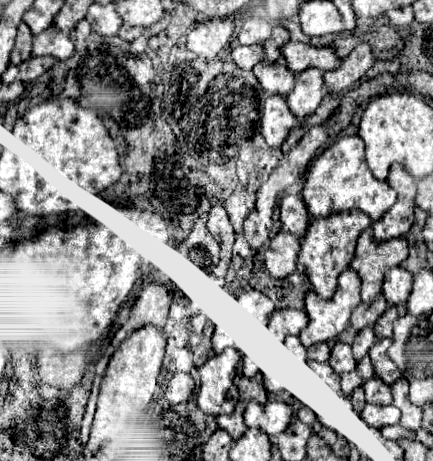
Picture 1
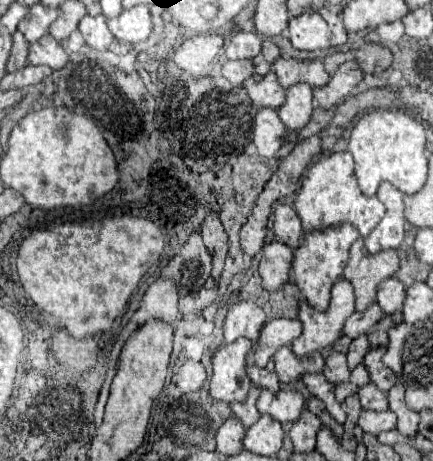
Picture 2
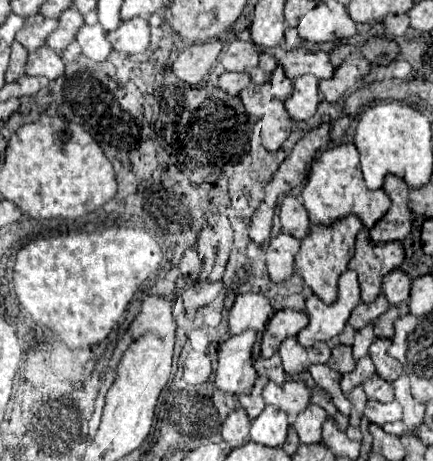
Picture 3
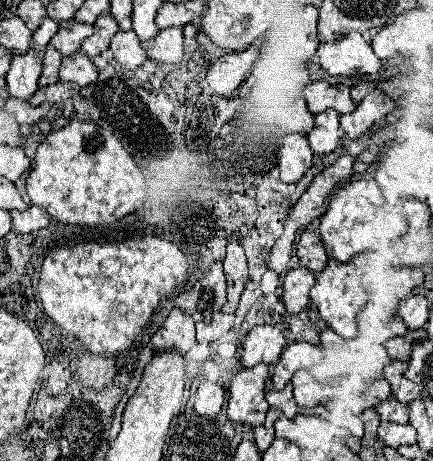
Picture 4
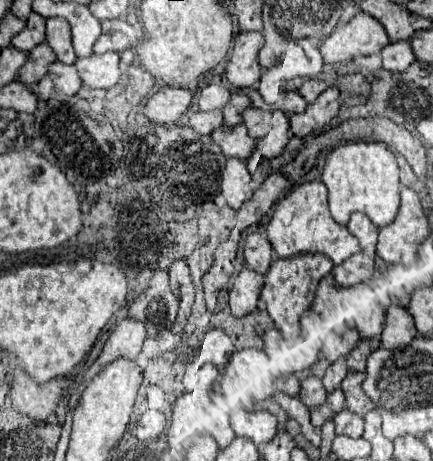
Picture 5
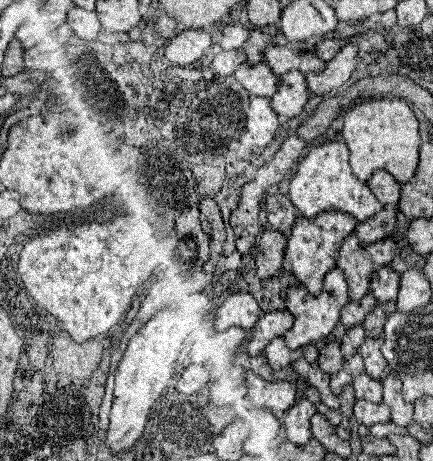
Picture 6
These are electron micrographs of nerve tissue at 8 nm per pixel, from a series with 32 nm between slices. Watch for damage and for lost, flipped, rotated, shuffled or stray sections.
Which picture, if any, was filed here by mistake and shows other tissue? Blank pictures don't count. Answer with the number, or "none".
none

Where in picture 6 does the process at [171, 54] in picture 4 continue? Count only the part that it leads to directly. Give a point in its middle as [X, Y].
[118, 15]

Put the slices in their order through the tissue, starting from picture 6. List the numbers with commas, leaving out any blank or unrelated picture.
6, 5, 1, 2, 3, 4

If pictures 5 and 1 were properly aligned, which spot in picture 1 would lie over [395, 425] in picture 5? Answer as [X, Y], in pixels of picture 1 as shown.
[423, 391]

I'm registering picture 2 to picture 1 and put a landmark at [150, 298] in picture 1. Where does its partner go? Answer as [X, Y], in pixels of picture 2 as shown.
[159, 287]

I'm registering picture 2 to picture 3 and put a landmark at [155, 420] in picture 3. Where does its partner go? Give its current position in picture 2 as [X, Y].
[150, 430]

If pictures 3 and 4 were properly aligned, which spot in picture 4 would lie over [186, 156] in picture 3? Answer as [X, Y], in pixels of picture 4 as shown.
[214, 165]

